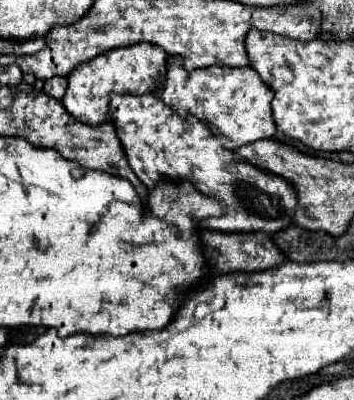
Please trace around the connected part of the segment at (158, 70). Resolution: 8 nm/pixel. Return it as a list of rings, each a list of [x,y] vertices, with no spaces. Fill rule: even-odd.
[[[135,44],[125,48],[115,48],[83,62],[73,68],[67,76],[67,92],[63,96],[65,110],[85,124],[109,122],[109,100],[111,94],[147,94],[153,92],[157,82],[163,80],[167,54],[155,44]]]

